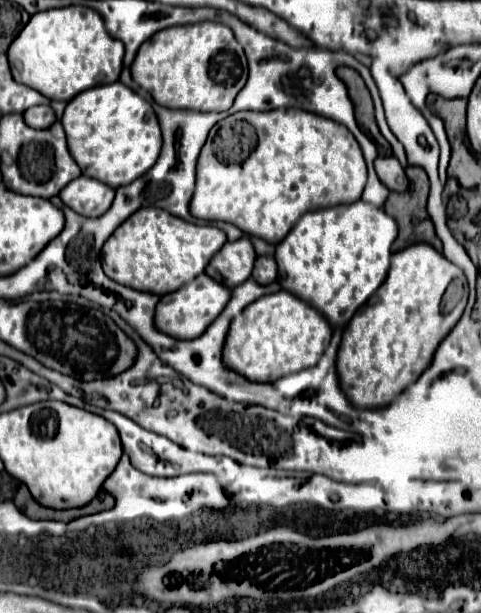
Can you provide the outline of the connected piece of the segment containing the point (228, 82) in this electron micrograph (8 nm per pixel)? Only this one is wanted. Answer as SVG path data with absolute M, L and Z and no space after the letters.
M217 21L175 25L147 39L131 65L137 85L169 109L227 111L247 81L247 59L233 31Z

